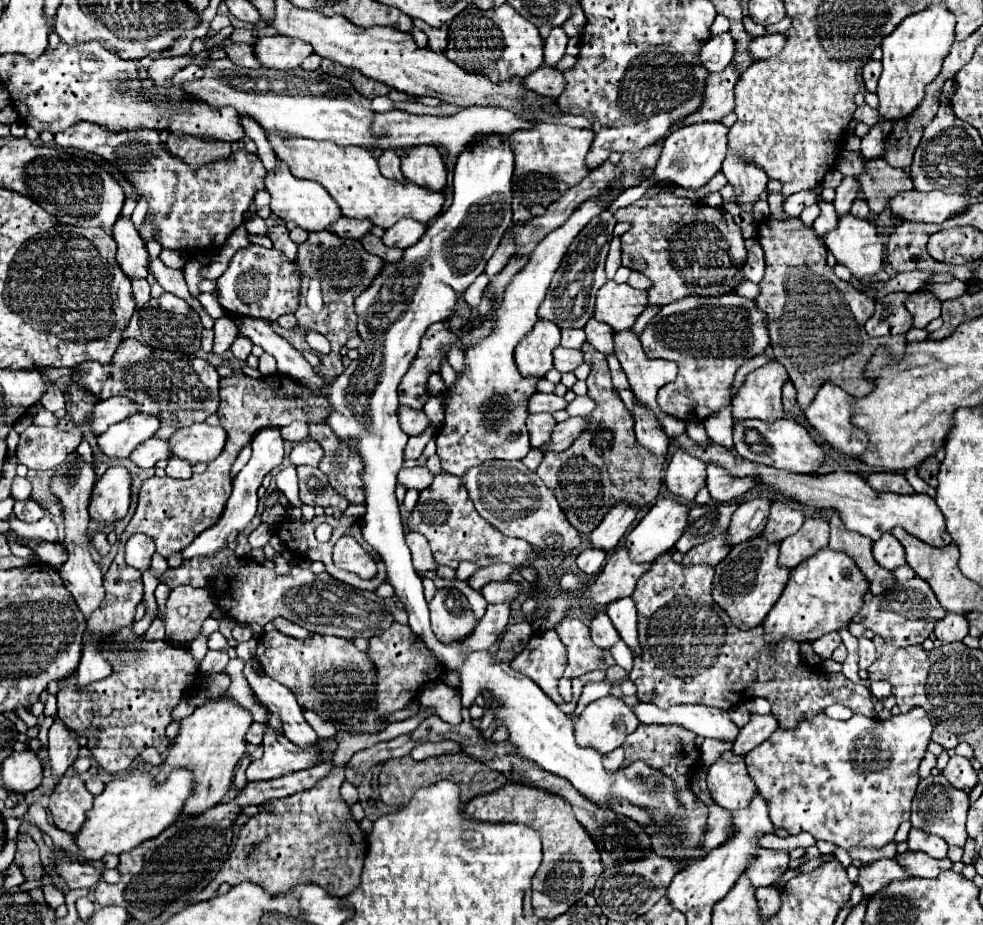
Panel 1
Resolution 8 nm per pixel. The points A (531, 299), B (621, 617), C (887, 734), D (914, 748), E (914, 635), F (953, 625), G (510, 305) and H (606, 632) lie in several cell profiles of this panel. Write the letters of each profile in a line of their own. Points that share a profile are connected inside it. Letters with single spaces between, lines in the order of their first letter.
A G
B
C D
E
F
H

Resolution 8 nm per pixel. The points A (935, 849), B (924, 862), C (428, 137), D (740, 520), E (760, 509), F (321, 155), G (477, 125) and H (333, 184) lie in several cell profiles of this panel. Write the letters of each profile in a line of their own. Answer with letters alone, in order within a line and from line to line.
A
B
C G
D E
F H

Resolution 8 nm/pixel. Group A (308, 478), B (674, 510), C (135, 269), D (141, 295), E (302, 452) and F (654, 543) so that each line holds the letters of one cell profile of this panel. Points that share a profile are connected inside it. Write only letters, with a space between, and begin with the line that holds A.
A
B F
C
D
E

